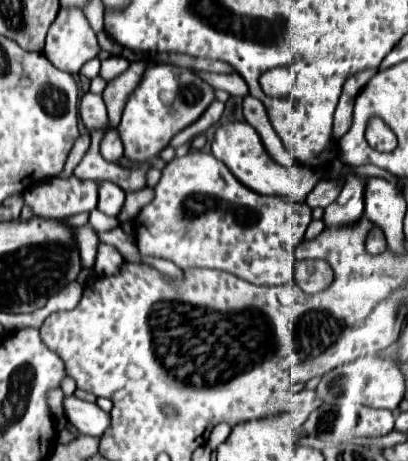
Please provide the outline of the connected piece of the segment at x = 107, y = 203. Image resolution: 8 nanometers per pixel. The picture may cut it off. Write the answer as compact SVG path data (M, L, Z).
M101 182L99 186L99 204L97 210L101 210L107 216L119 216L125 202L125 192L113 184L113 182Z

